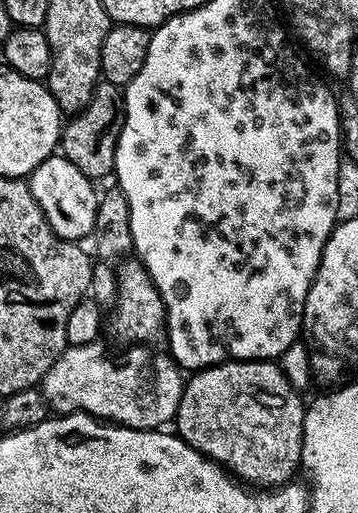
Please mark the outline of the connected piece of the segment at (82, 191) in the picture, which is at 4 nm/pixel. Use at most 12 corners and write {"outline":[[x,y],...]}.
{"outline":[[51,155],[28,184],[57,237],[93,234],[100,193]]}

